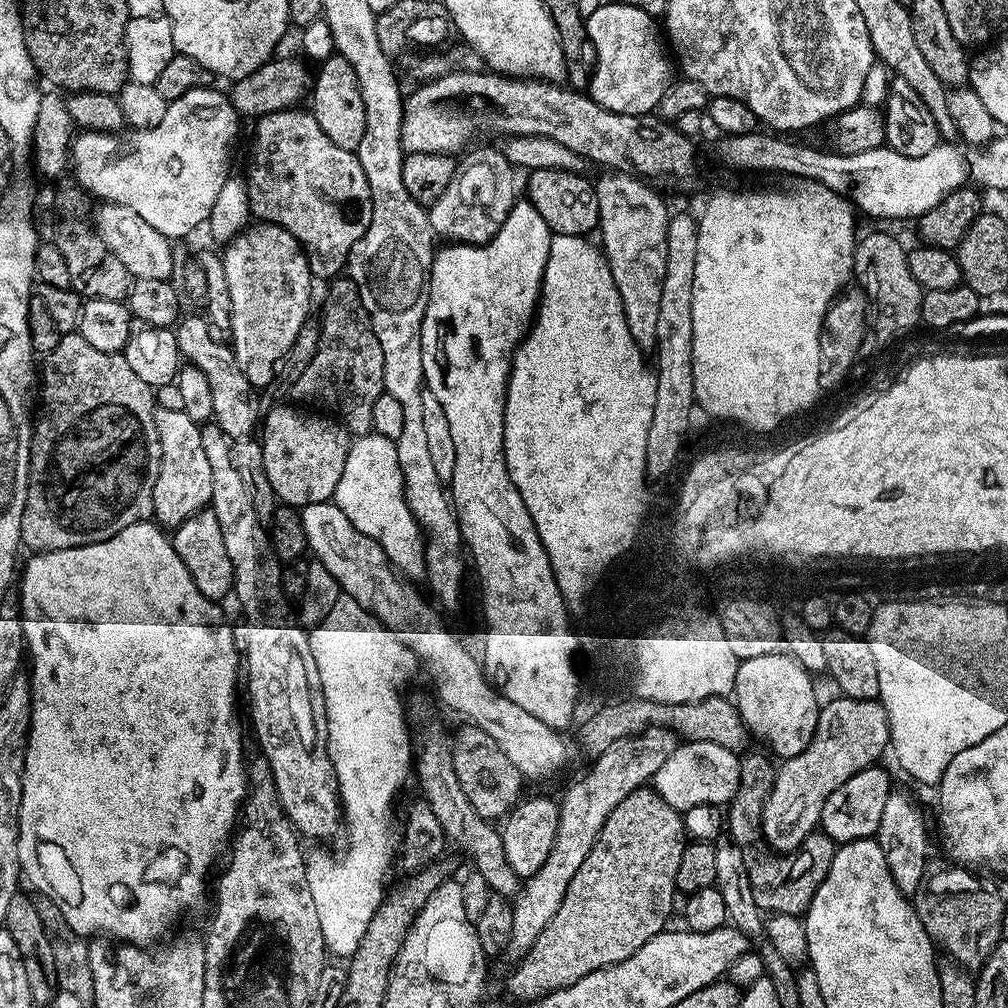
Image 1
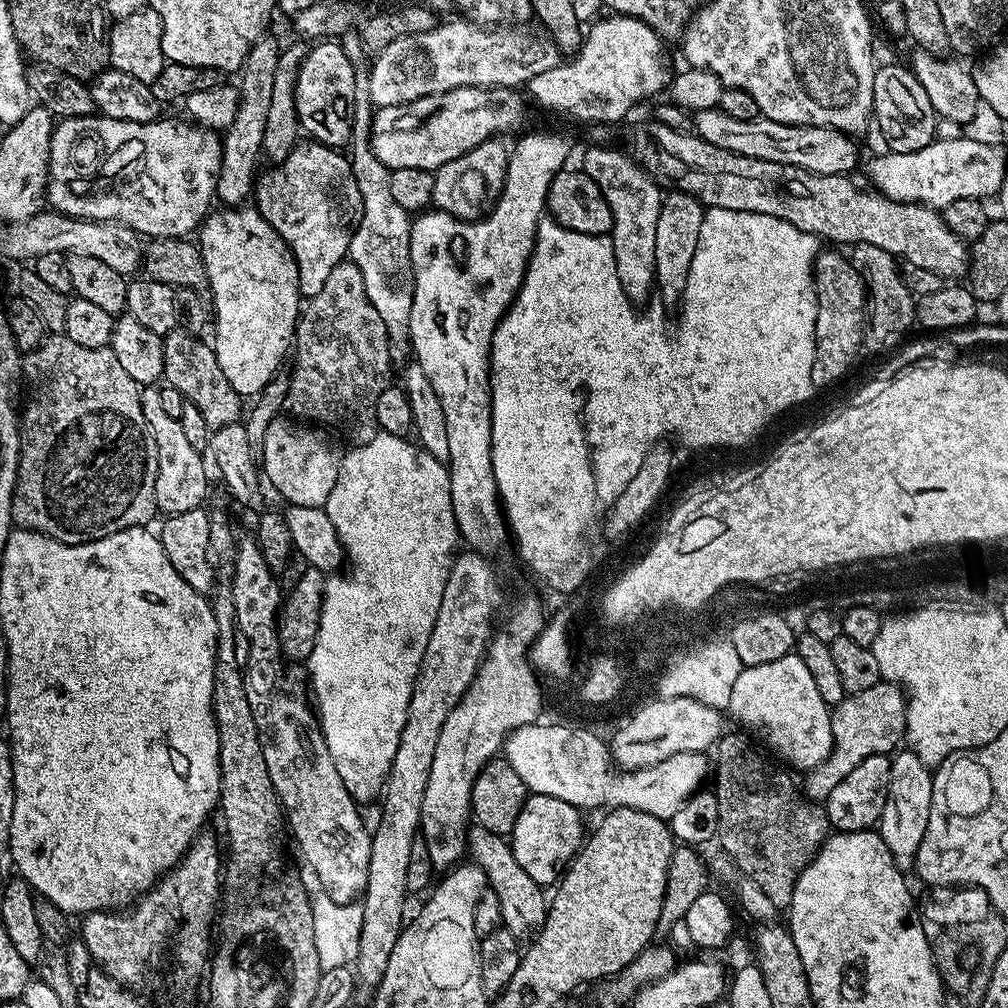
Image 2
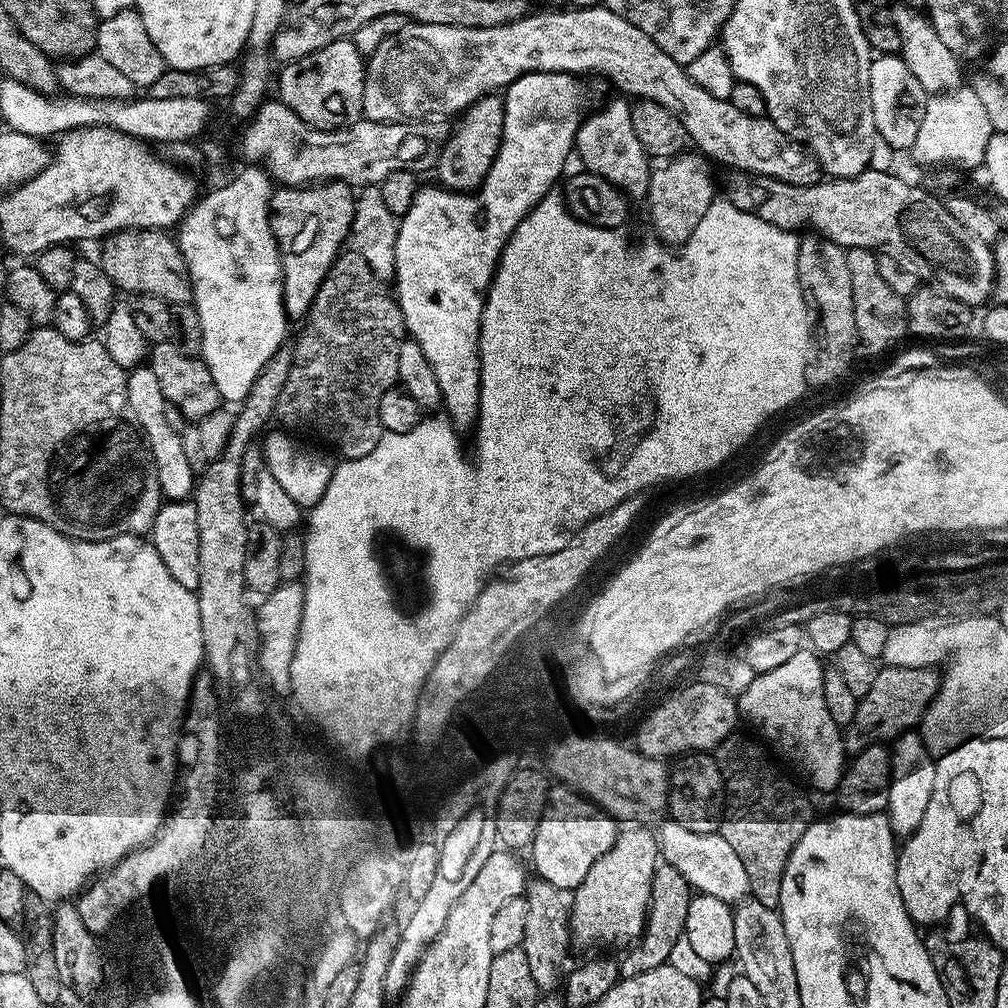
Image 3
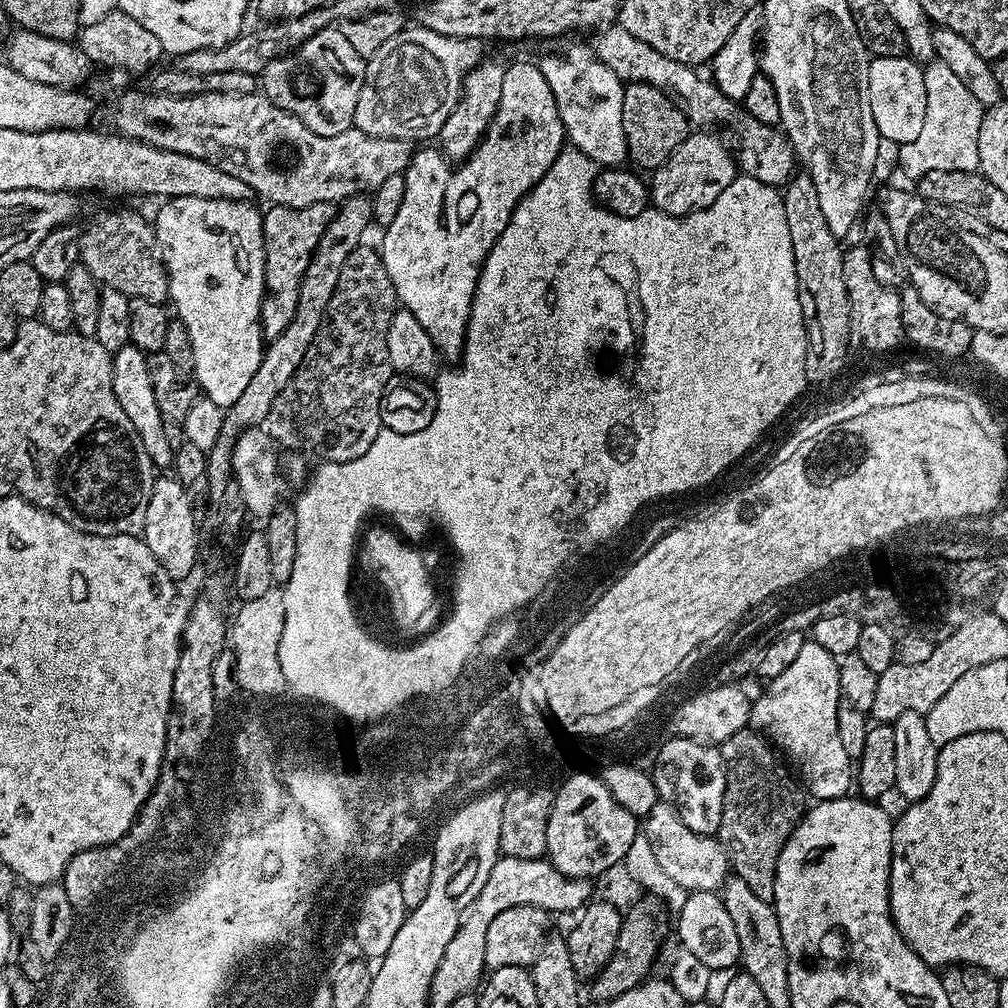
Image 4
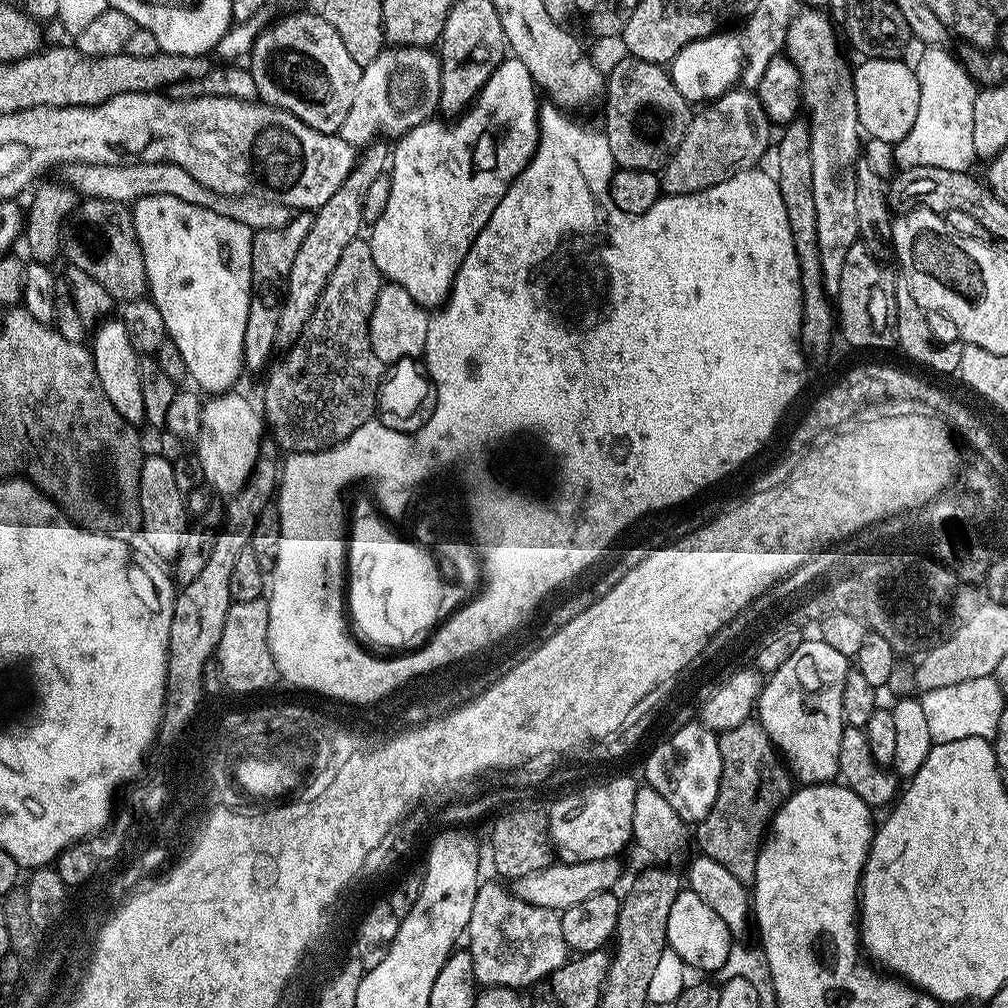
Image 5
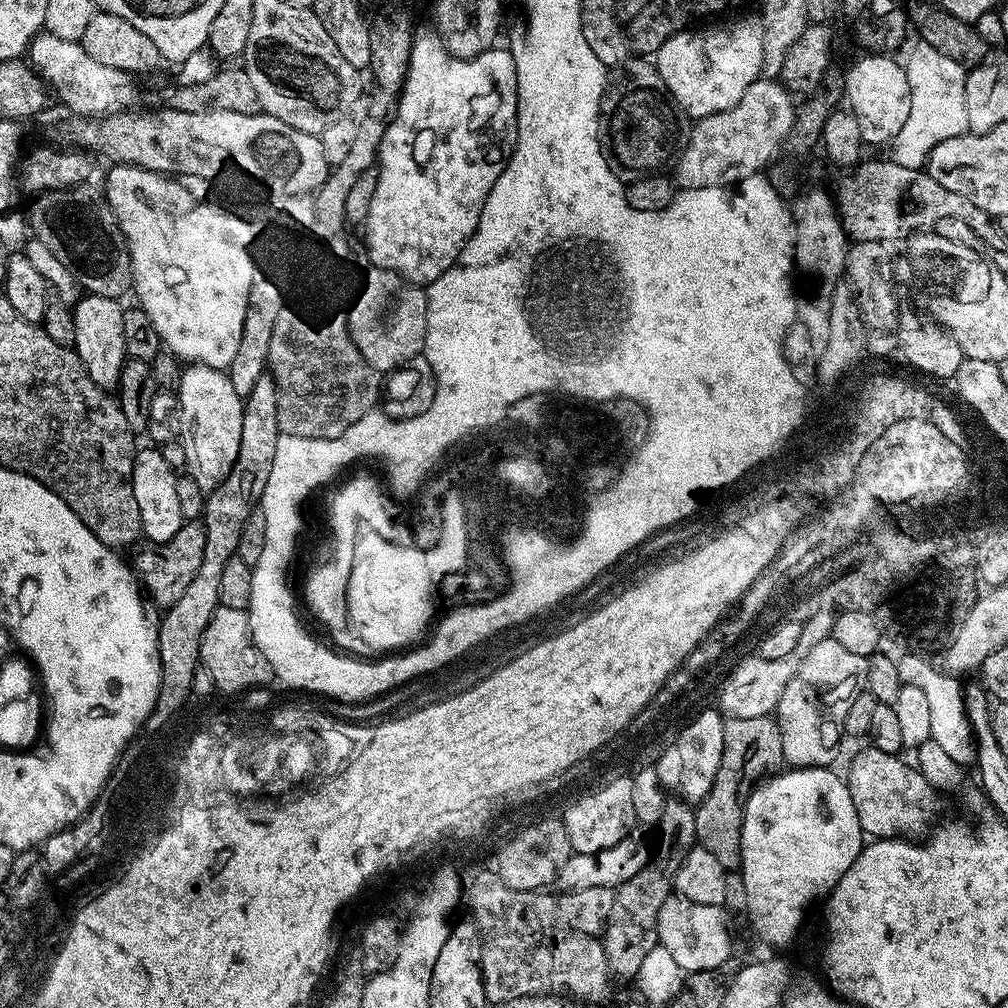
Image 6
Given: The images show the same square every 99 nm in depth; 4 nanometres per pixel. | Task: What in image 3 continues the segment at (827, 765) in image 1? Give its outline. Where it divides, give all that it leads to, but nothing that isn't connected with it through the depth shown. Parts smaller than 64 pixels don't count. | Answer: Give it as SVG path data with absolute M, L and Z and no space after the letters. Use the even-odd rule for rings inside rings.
M884 666L877 671L874 678L874 686L865 696L859 697L857 713L854 714L850 725L850 733L846 736L846 744L849 749L856 750L861 745L867 746L873 742L888 742L900 735L915 729L924 719L924 712L936 699L936 692L940 689L941 673L936 668L903 668L902 666Z

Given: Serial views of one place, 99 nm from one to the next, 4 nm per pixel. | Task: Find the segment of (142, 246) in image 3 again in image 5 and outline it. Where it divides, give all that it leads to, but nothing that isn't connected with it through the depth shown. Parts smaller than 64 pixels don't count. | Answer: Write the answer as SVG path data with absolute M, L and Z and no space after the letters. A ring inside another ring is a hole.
M81 199L64 222L62 252L65 257L68 255L67 263L71 267L86 270L94 282L99 282L111 294L113 301L138 300L147 293L146 262L134 230L132 209L127 204Z

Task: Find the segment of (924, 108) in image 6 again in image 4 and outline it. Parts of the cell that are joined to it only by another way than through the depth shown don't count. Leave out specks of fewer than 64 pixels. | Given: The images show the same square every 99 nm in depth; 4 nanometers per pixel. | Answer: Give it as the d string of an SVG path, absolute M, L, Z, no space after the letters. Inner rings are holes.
M934 60L924 68L926 117L921 133L911 143L899 145L898 162L903 174L915 182L930 170L975 171L978 167L977 138L984 106L944 63Z

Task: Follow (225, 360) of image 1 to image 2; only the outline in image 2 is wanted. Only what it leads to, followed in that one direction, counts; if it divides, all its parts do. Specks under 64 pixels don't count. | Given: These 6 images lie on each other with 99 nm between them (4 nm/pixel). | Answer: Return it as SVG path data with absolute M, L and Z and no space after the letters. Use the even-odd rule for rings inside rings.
M176 327L173 332L167 332L164 341L164 375L163 379L169 385L180 391L187 403L202 410L202 418L206 418L209 429L230 426L241 419L240 404L242 397L236 393L234 386L222 374L222 366L218 364L216 349L211 343L203 344L199 335Z

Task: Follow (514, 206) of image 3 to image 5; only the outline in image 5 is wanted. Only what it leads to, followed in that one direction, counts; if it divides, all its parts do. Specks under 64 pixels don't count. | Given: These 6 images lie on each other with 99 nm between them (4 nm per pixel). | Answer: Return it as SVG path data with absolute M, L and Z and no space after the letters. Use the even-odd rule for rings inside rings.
M506 58L494 70L494 74L486 82L486 86L476 95L470 107L459 117L460 120L456 125L443 124L440 118L427 120L424 124L414 126L414 130L410 130L405 136L399 137L395 141L394 147L390 152L390 198L386 201L386 210L382 210L382 218L378 218L378 222L374 222L370 226L372 236L367 237L370 250L374 254L374 266L378 266L381 277L389 284L397 284L406 290L406 294L410 294L410 298L414 298L414 302L418 302L422 307L435 310L447 300L448 295L452 292L452 283L458 274L458 270L462 266L462 262L466 258L466 254L472 248L474 238L478 238L478 234L482 230L482 226L486 226L486 222L490 222L490 214L494 214L494 206L498 206L498 202L502 202L502 198L506 194L509 186L516 181L521 170L530 162L530 158L536 153L536 147L540 141L540 105L541 101L536 100L538 89L535 82L532 81L530 70L526 70L526 66L522 66L522 62L515 58Z

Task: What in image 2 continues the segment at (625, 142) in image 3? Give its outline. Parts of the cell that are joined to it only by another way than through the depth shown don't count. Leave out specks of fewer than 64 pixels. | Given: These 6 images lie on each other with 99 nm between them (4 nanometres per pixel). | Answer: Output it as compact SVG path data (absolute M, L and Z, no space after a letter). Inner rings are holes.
M596 144L593 148L588 148L584 152L584 164L582 170L602 190L606 202L610 206L612 215L611 238L614 246L614 262L618 270L618 282L622 282L622 290L627 294L628 299L633 302L644 300L648 296L648 291L653 291L656 278L656 263L654 262L654 230L658 226L658 210L662 199L661 185L656 182L636 162L627 151L619 152L616 148L607 148L604 144Z

